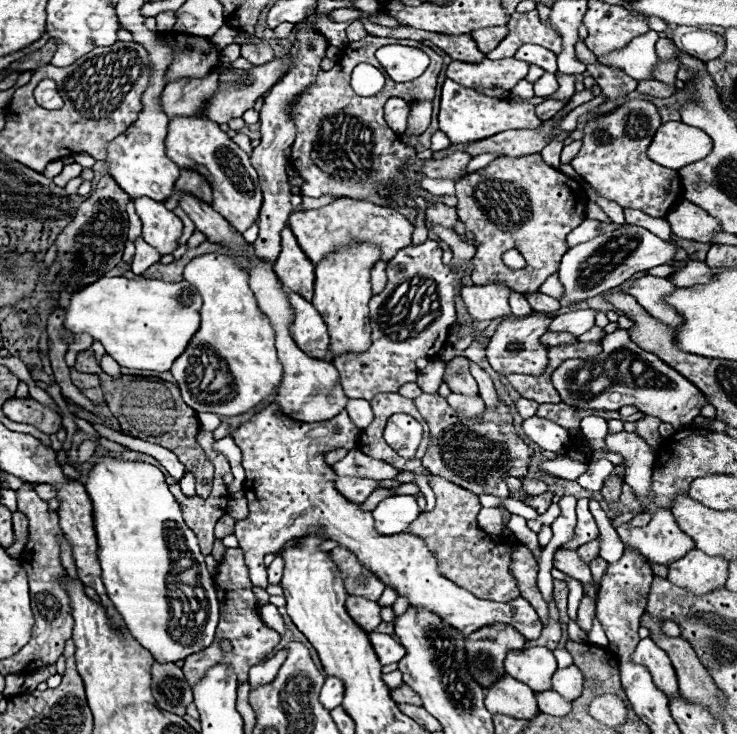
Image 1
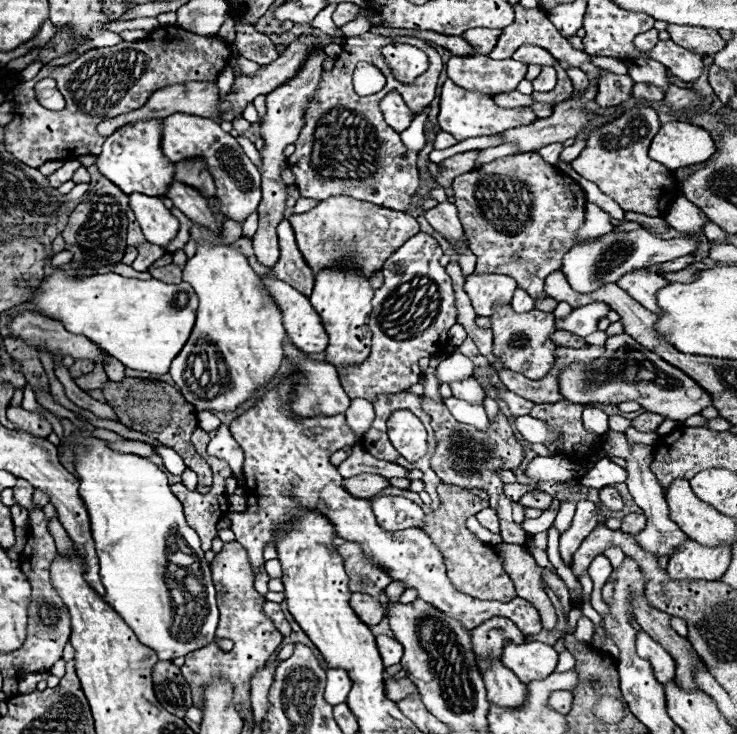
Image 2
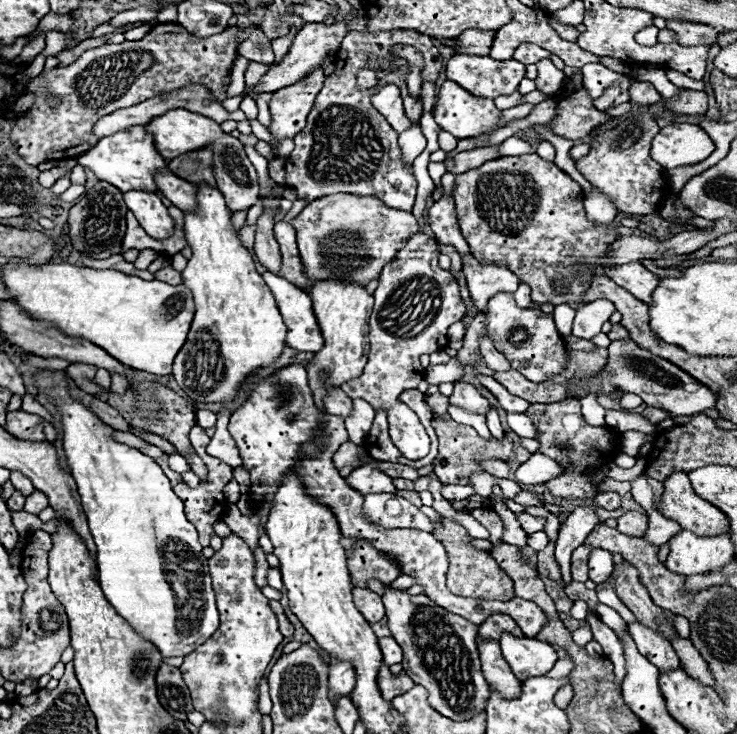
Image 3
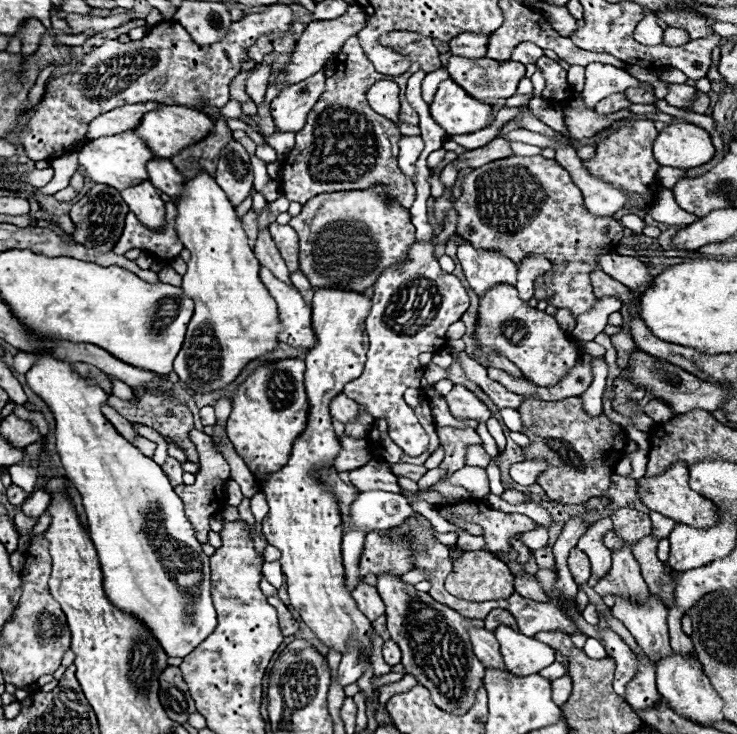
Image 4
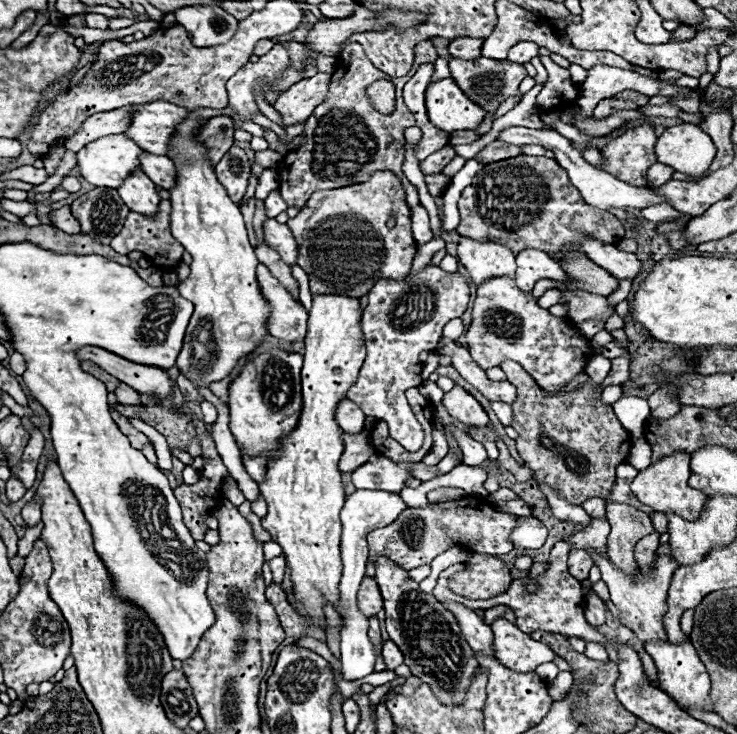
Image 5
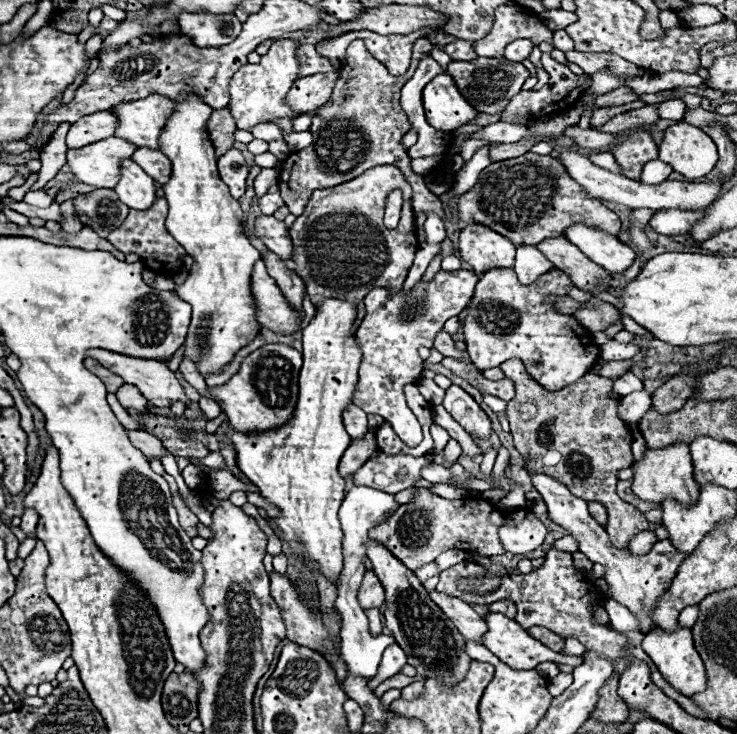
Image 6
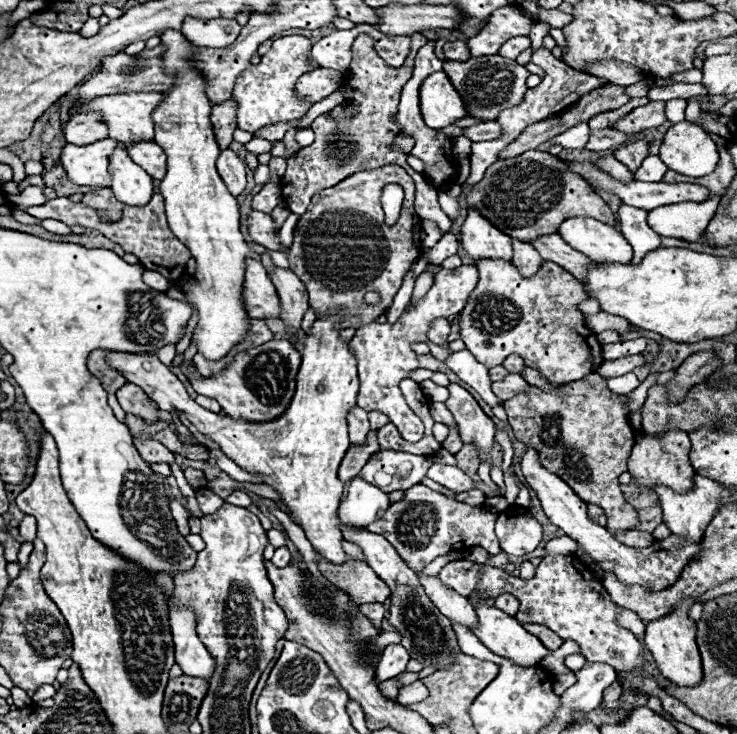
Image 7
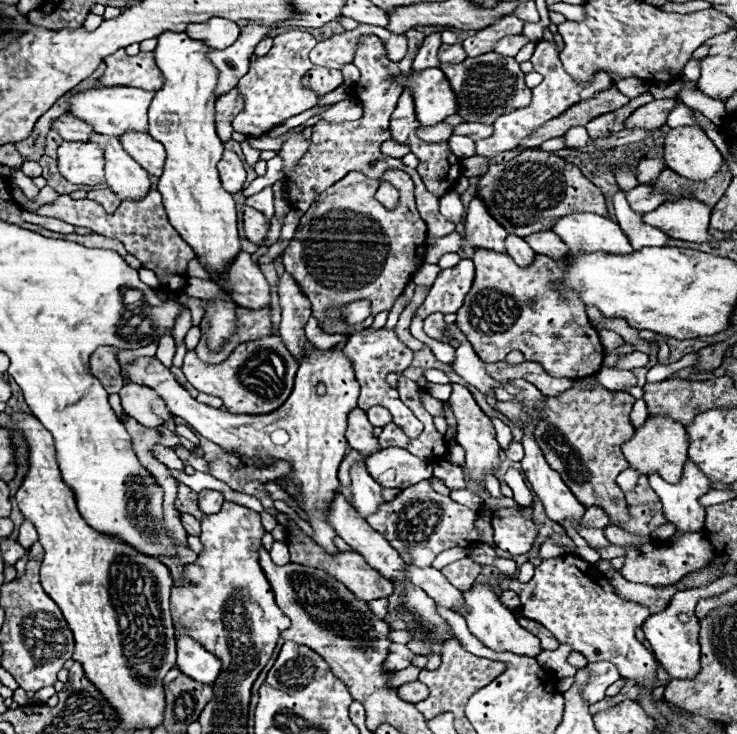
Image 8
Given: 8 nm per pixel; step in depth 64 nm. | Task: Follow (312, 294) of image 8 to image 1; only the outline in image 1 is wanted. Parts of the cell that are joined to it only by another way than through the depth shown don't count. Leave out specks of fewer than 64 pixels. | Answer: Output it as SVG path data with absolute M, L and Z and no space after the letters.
M340 198L328 206L316 208L316 210L298 210L292 212L288 218L288 226L292 228L294 236L298 238L300 248L304 254L312 260L312 264L318 264L328 252L336 250L338 246L344 246L352 240L370 240L380 246L382 260L390 260L390 256L396 256L398 250L406 248L412 238L412 222L404 218L400 212L384 206L376 206L364 200L352 200L352 198Z

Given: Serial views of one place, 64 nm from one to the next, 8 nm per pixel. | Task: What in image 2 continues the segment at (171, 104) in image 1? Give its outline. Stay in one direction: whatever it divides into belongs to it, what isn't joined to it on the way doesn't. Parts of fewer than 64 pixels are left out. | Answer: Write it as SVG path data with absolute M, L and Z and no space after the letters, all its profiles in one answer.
M216 80L214 82L186 82L186 84L174 84L174 86L166 86L162 90L156 90L152 94L152 98L142 108L98 124L98 132L102 136L110 136L126 124L134 124L134 122L146 120L146 118L166 118L174 112L194 112L196 116L210 116L210 118L218 120L218 84L216 84Z

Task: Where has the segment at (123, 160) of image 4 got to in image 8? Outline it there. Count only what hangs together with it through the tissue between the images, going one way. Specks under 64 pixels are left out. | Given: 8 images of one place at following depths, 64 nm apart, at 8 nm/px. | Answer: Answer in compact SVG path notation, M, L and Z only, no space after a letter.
M62 142L58 170L72 184L104 184L104 148L94 142Z

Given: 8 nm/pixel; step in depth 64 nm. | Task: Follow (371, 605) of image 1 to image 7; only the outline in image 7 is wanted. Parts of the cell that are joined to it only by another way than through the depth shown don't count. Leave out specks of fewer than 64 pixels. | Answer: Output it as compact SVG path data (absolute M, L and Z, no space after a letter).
M318 556L316 562L320 572L338 588L350 592L356 604L382 604L390 596L388 586L374 574L374 570L368 564L360 560L348 558L344 564L334 566Z

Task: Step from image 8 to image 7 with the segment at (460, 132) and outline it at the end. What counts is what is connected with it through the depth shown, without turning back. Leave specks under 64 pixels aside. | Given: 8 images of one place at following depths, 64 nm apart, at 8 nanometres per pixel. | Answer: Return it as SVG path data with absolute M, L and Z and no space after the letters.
M496 120L482 122L482 124L476 124L476 126L466 128L464 136L470 138L472 142L478 142L478 140L494 140L494 138L502 136L502 126Z

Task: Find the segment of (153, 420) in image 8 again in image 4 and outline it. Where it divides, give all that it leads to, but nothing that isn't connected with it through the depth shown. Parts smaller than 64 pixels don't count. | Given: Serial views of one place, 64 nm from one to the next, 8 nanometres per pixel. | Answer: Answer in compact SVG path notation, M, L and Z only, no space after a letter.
M116 378L112 380L112 394L122 398L122 400L132 400L134 398L134 390L128 384L124 384L122 380L116 380Z

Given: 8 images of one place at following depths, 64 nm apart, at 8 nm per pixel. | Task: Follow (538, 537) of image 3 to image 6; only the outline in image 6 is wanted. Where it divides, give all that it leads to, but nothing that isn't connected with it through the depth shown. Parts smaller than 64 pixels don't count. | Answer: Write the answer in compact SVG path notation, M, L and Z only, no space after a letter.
M518 510L506 514L506 524L498 534L510 554L528 554L542 546L546 526L532 512Z

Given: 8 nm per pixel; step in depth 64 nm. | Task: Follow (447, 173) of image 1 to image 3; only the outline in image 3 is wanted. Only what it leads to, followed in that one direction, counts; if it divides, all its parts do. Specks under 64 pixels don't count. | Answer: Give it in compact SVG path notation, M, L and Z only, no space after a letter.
M498 146L492 148L474 148L474 150L466 150L466 152L458 152L454 158L444 160L446 170L452 174L462 174L474 168L480 168L484 162L498 158Z

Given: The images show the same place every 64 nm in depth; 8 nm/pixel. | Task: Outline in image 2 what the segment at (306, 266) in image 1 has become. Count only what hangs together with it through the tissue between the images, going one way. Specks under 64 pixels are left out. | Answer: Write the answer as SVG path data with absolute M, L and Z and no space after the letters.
M288 220L280 222L278 238L280 238L280 260L272 268L272 274L278 276L280 280L286 280L286 284L290 284L292 288L298 288L298 292L310 296L314 286L314 272L310 272L310 266L298 252L294 230Z

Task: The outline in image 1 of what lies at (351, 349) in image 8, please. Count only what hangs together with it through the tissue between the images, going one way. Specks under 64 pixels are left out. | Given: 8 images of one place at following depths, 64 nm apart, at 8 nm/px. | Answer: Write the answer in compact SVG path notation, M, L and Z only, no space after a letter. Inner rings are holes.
M435 240L402 248L386 268L386 288L370 300L370 348L358 356L338 356L332 364L340 372L340 382L348 398L370 400L380 392L398 392L402 384L418 376L416 360L436 356L448 338L448 328L456 320L456 286L462 284L464 268L442 262L442 248ZM398 413L388 419L384 439L402 458L414 458L422 440L422 426L410 415Z

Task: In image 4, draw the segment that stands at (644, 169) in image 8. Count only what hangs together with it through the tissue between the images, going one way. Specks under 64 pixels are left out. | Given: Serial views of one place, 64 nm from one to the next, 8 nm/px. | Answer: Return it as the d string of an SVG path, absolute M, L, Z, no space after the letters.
M660 166L660 170L656 172L656 178L658 178L660 186L672 188L674 184L678 184L680 178L684 178L684 174L686 174L686 172L680 170L680 168L666 168L666 166Z

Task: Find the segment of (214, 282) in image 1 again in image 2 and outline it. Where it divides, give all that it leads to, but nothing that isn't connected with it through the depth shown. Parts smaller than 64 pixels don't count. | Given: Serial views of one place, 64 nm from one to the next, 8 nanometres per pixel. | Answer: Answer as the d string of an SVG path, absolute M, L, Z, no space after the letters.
M198 224L190 230L190 238L198 242L196 256L192 256L186 266L182 280L188 282L198 298L198 318L194 324L194 332L190 334L186 346L182 352L172 360L170 374L182 392L182 396L196 408L196 412L202 410L218 410L218 412L234 412L248 400L254 400L254 394L258 396L260 390L266 388L266 382L272 382L278 376L278 370L282 366L282 338L284 338L284 326L282 326L282 314L280 310L270 302L270 298L258 290L258 276L250 268L246 256L242 256L232 246L220 246L214 244L218 236L212 230L206 230Z

